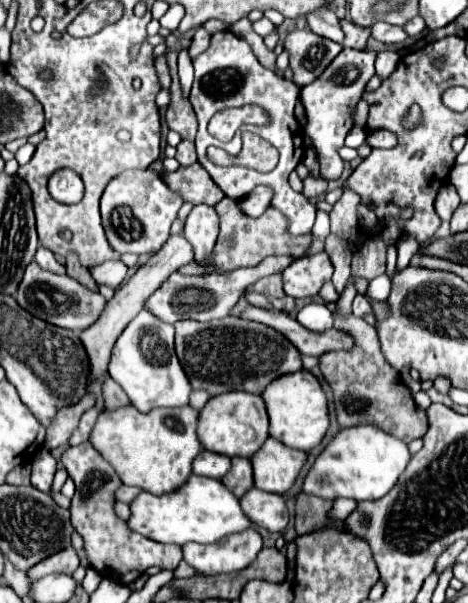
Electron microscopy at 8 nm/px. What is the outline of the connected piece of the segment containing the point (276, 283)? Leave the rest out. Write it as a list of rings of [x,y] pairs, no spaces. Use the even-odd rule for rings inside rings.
[[[273,274],[273,276],[265,276],[261,278],[259,282],[253,284],[253,292],[267,292],[275,298],[283,298],[285,292],[283,292],[283,278],[281,274]]]

